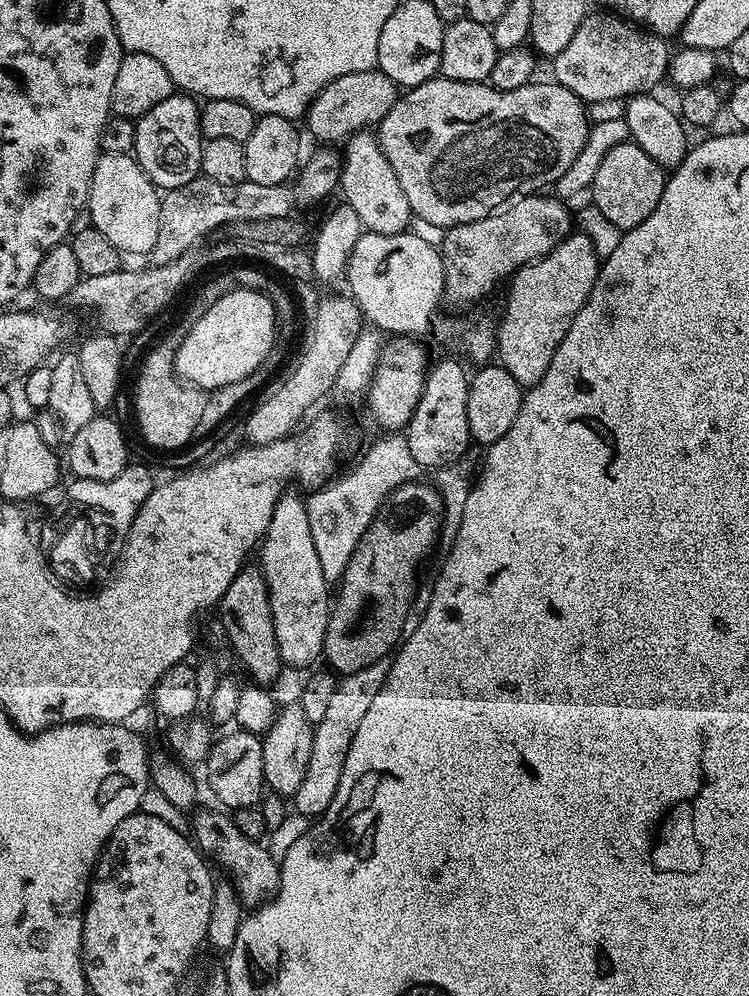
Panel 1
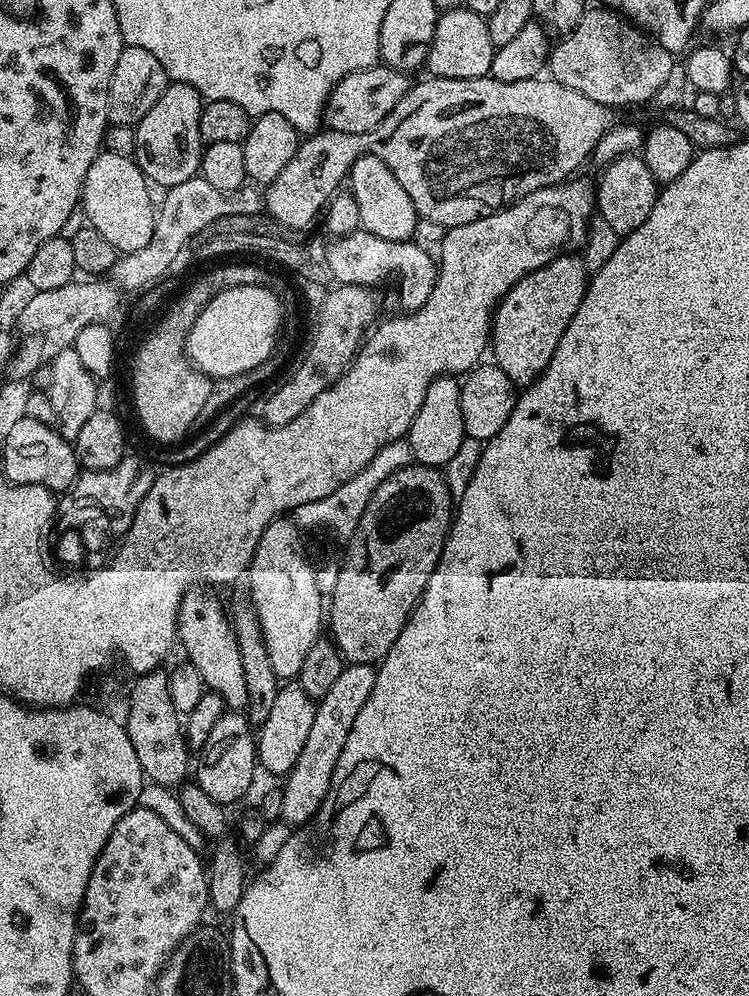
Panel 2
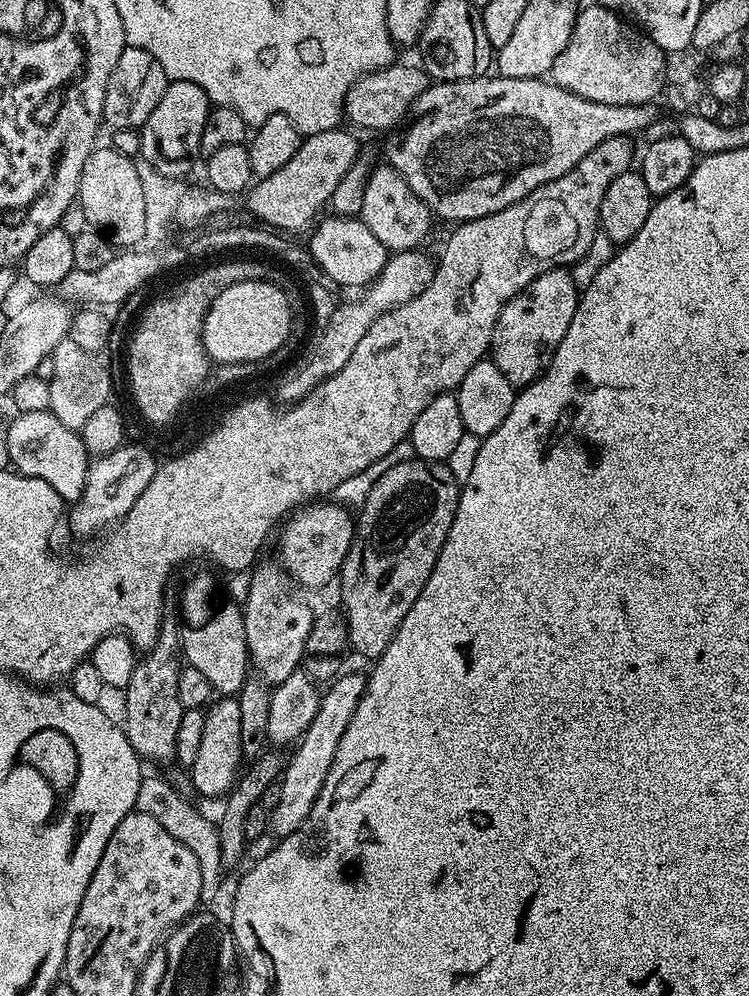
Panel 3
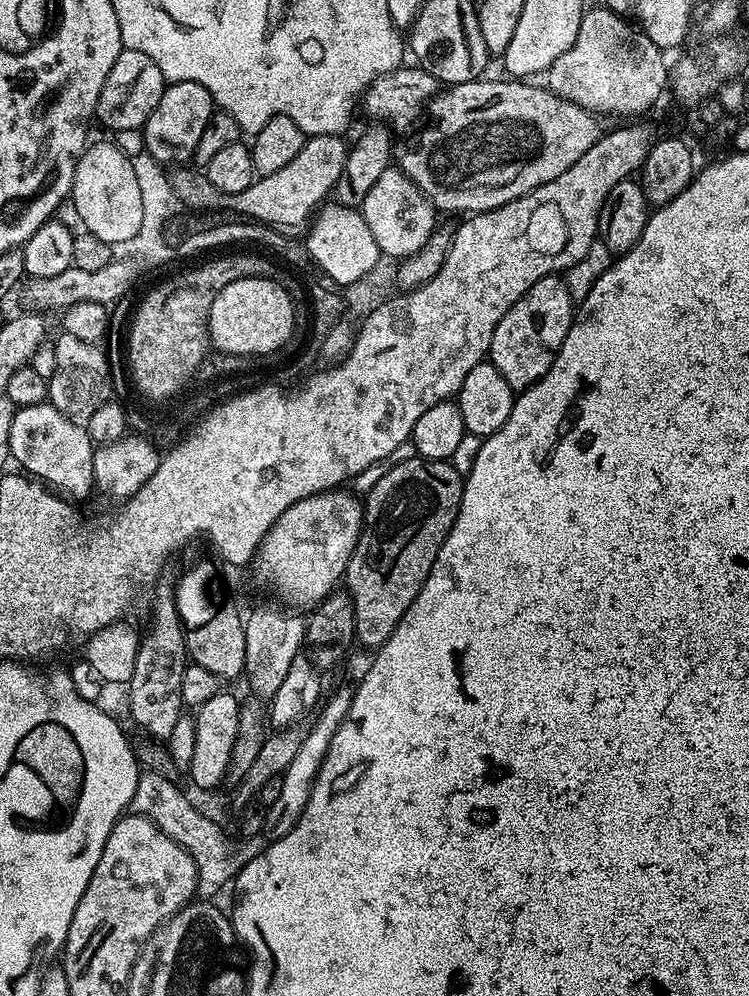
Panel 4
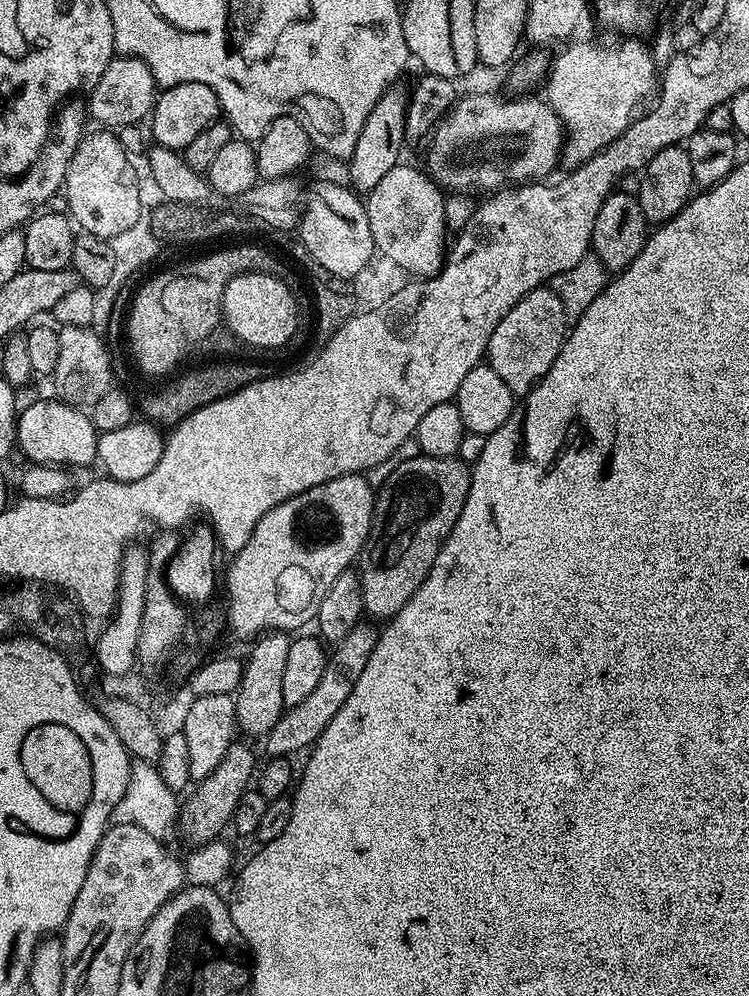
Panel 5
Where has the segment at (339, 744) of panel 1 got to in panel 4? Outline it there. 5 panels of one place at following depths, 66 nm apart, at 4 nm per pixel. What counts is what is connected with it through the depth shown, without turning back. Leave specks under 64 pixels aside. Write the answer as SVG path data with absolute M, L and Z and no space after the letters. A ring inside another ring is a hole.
M351 687L342 688L328 702L326 700L319 709L319 712L321 711L320 717L317 718L312 729L310 727L307 729L302 746L298 750L298 755L294 757L294 762L290 762L290 766L284 771L282 791L279 792L278 798L273 804L267 805L268 813L266 814L263 835L269 841L274 841L286 834L290 834L290 830L294 830L302 810L306 810L306 802L308 801L308 795L312 789L316 772L320 769L320 763L323 762L326 750L330 746L330 738L334 738L338 726L344 724L346 714L350 710L352 693L353 689Z

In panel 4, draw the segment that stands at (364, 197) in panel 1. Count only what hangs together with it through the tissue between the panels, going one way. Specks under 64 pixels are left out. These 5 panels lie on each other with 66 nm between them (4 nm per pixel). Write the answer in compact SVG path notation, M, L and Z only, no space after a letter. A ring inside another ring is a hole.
M389 166L382 178L374 182L370 194L366 194L362 211L366 226L370 226L370 234L374 234L374 242L381 253L397 258L412 256L422 250L438 223L437 209L424 196L424 191L396 166Z

